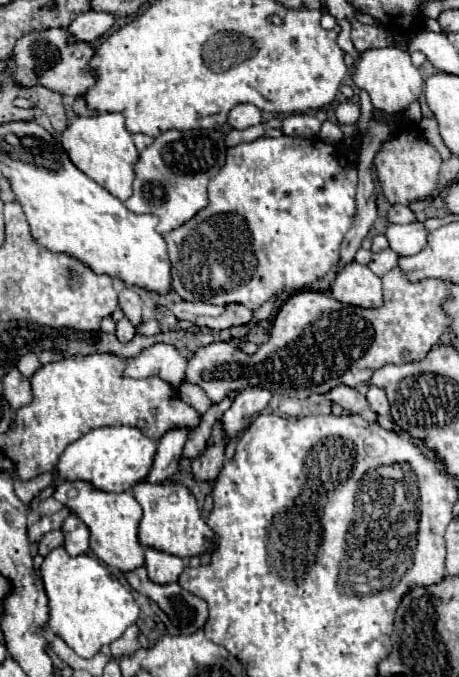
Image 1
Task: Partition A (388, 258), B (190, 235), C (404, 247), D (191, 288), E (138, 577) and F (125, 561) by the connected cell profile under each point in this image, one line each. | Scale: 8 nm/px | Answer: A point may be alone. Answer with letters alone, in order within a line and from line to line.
A
B D
C
E
F

